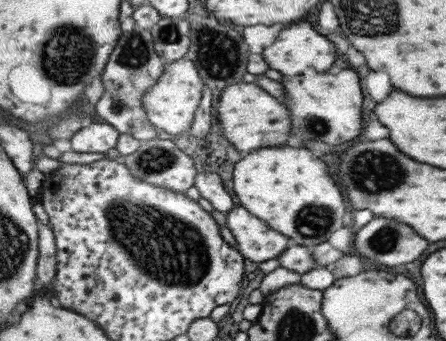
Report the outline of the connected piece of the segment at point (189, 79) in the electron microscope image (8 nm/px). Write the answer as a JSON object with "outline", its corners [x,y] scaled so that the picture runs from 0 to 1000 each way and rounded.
{"outline":[[[415,164],[381,185],[370,182],[354,238],[316,279],[316,308],[327,349],[354,384],[363,381],[386,396],[422,387],[455,255],[439,199]]]}

